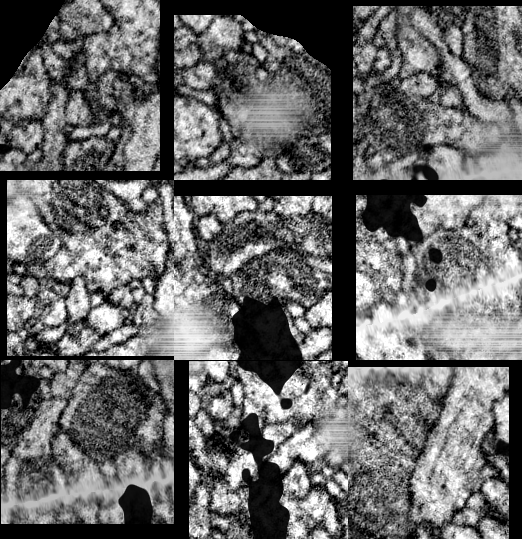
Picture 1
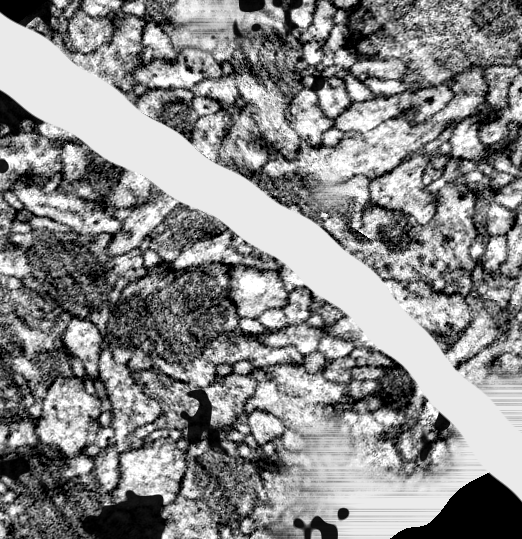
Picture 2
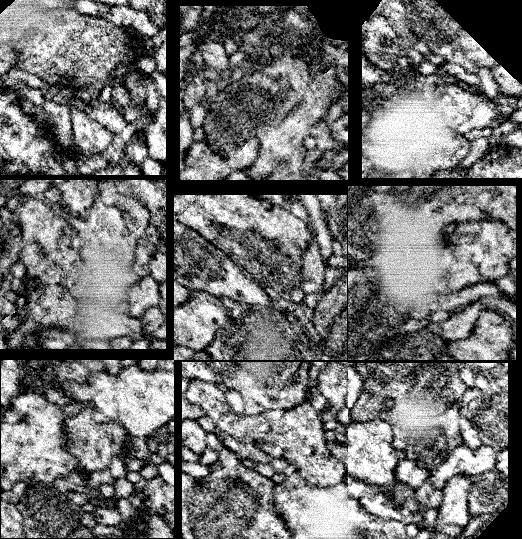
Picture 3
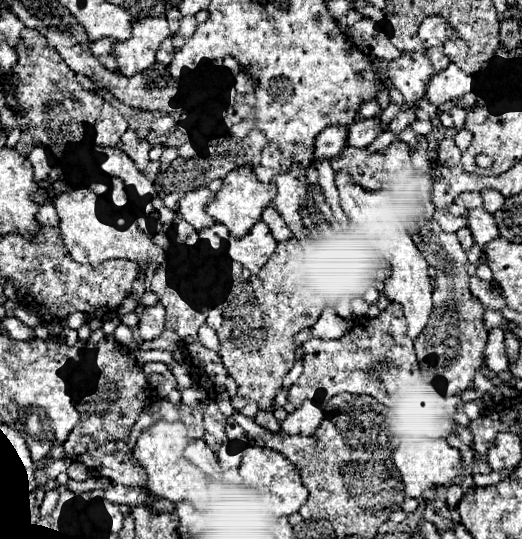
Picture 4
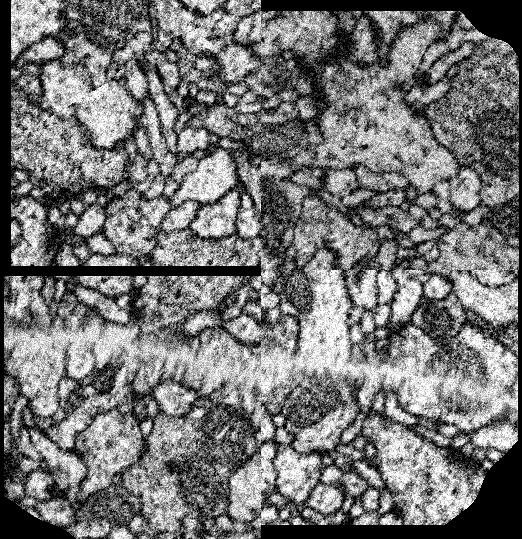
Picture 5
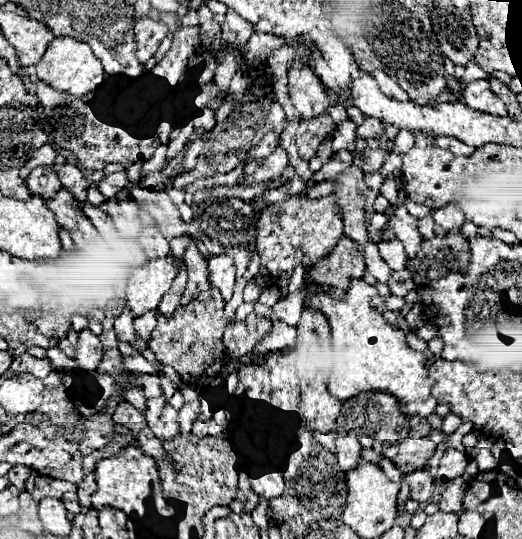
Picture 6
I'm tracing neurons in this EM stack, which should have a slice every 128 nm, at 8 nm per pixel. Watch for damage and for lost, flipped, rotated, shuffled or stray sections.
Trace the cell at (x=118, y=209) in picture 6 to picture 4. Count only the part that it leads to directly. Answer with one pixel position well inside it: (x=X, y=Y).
(x=193, y=208)

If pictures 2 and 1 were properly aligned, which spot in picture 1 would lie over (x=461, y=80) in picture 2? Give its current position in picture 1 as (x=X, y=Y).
(x=431, y=470)

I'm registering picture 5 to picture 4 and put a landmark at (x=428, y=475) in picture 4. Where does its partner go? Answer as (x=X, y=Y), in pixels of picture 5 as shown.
(x=256, y=512)

